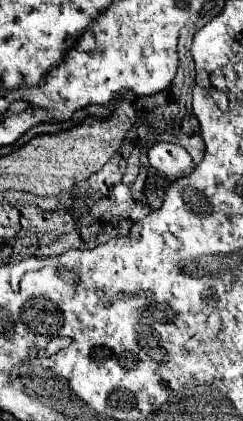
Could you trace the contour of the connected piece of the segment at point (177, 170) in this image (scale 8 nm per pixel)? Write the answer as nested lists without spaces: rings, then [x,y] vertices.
[[[157,143],[147,151],[147,155],[149,163],[165,175],[181,177],[191,169],[191,155],[175,143]]]

